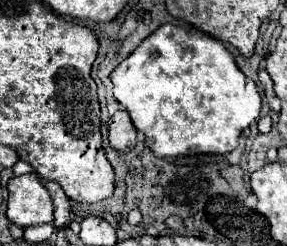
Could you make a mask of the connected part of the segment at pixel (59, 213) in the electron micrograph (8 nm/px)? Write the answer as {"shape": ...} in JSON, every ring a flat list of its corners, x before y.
{"shape":[[45,182,45,188,49,190,51,200,53,200,53,206,55,206,55,220,53,220,53,226,55,226,55,228,67,226,67,224,73,220,69,198,65,196,63,188,61,188,57,182]]}

